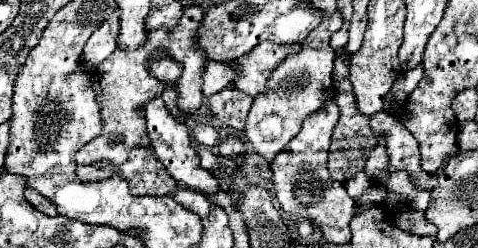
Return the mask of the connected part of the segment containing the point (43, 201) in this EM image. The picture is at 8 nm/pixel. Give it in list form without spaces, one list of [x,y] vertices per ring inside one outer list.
[[[26,188],[26,200],[40,212],[48,214],[48,216],[56,216],[56,206],[52,206],[52,202],[48,202],[48,198],[44,198],[42,194],[36,194],[32,188]]]

